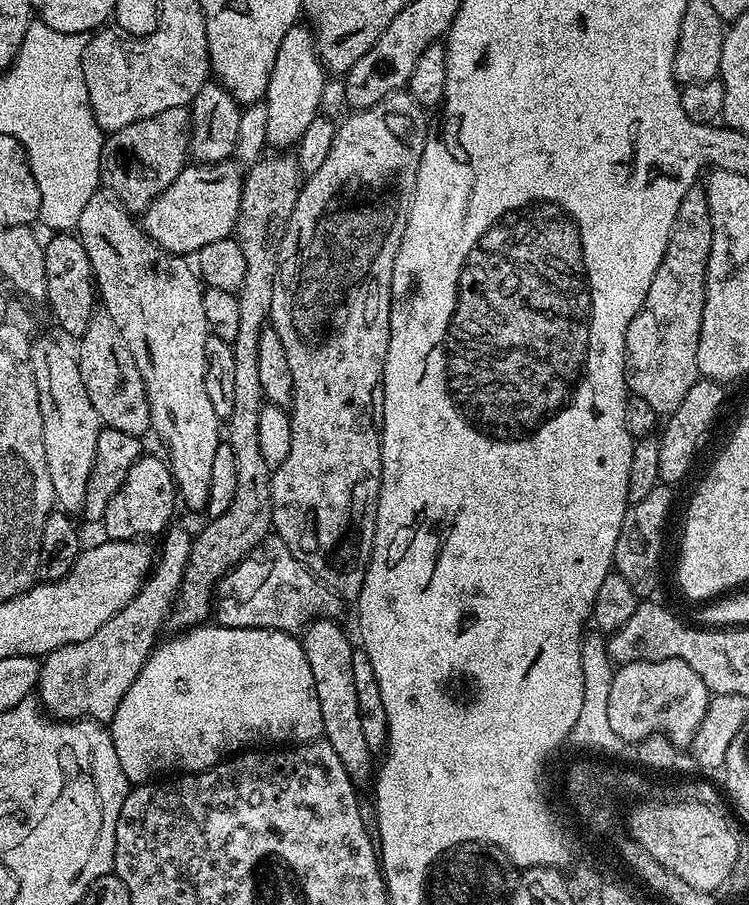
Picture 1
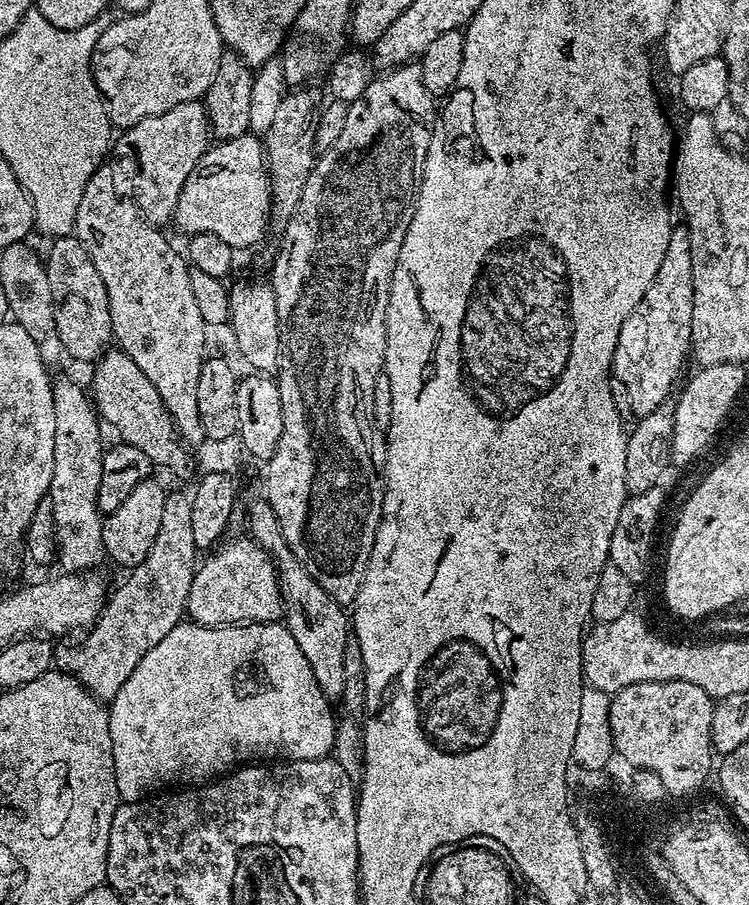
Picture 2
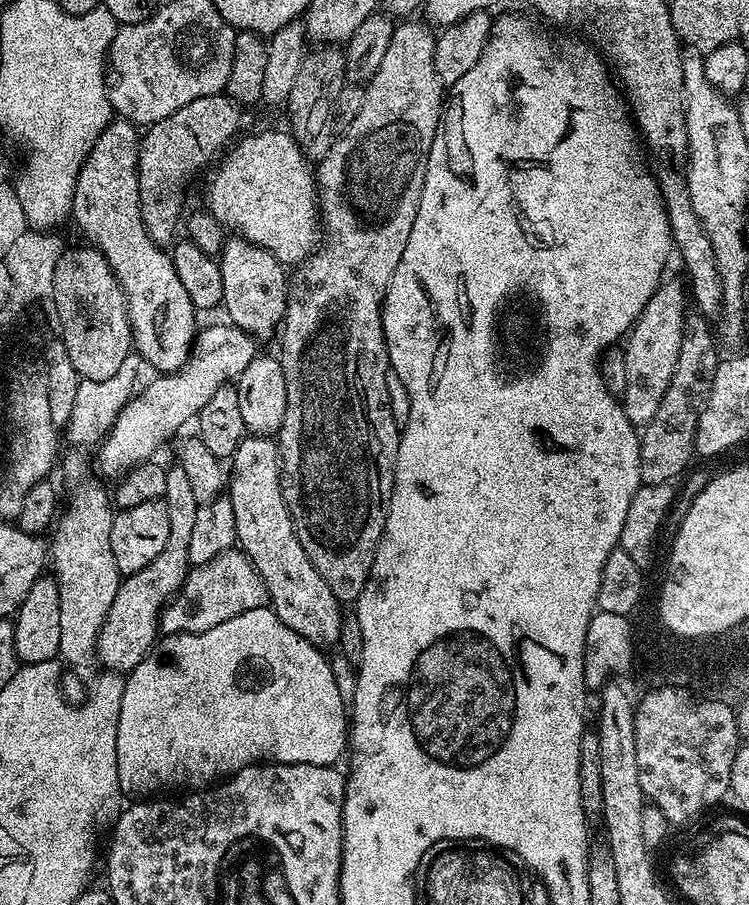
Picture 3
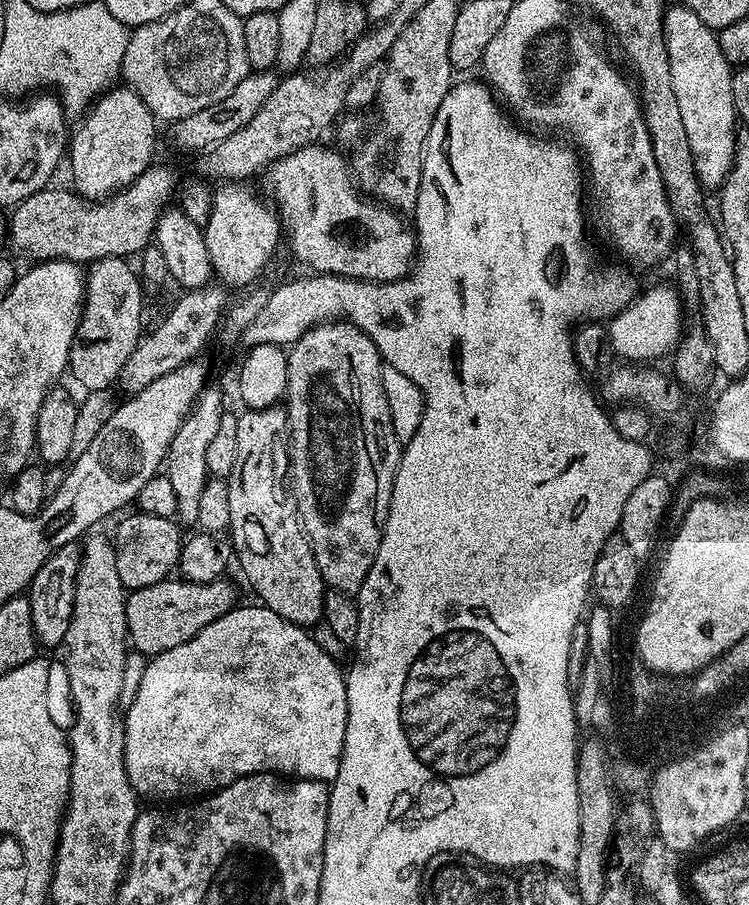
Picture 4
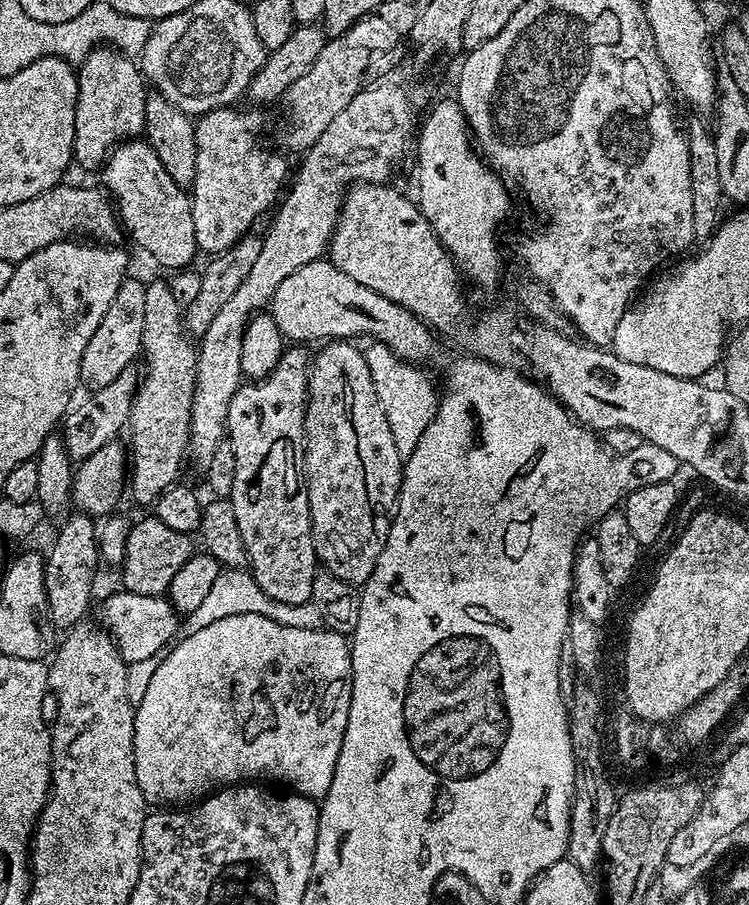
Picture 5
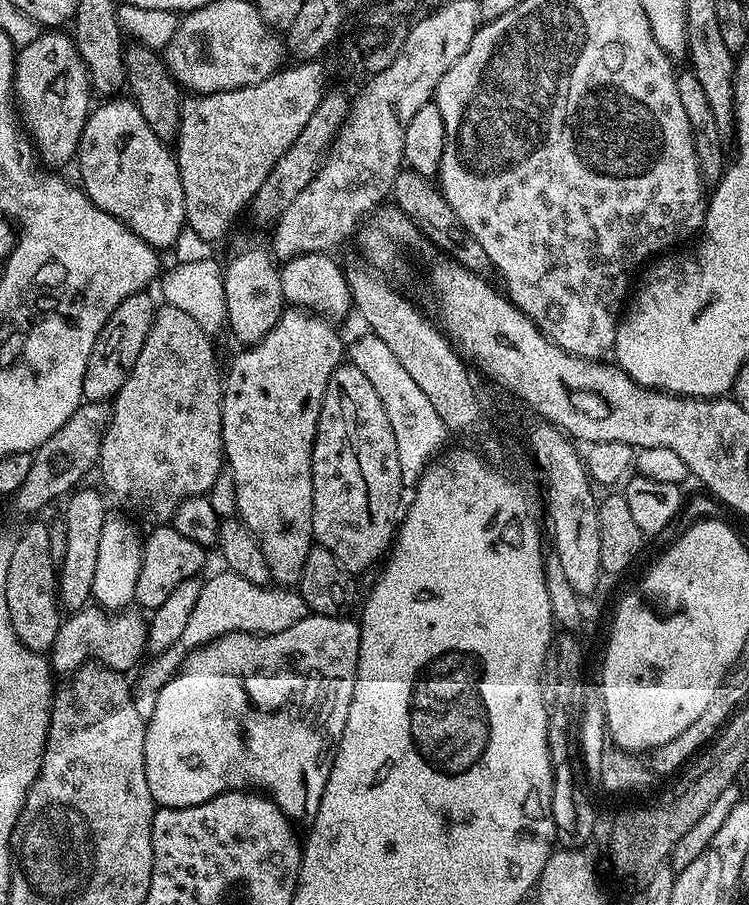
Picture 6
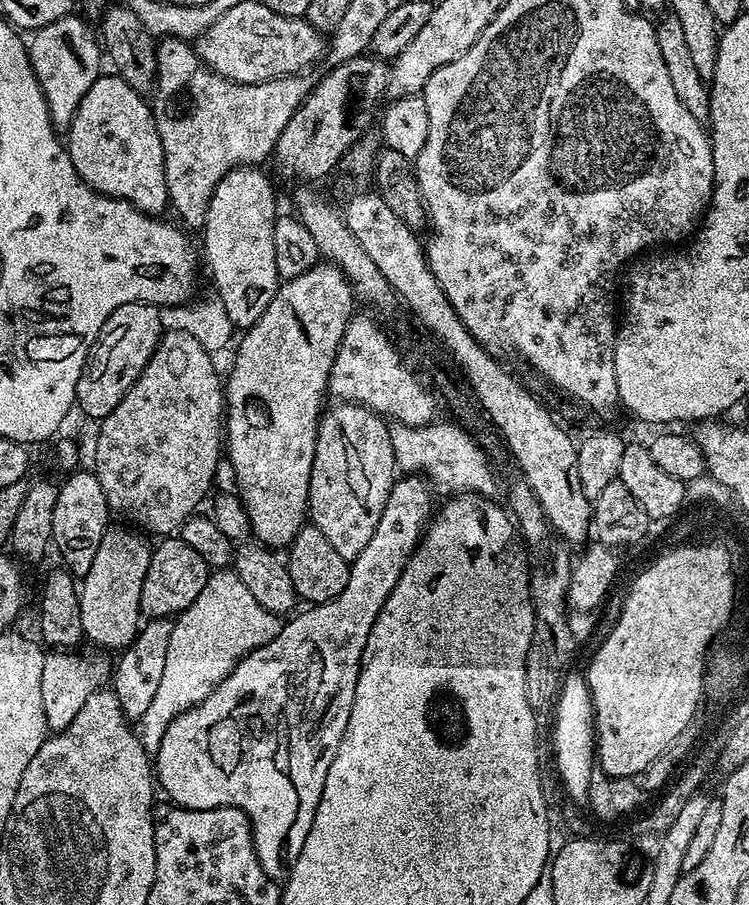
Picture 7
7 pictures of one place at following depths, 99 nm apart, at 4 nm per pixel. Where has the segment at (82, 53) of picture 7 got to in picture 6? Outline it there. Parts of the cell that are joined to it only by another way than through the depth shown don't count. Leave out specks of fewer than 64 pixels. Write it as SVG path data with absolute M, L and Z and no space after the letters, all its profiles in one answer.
M64 30L41 31L40 36L34 38L34 42L30 42L25 48L17 51L14 100L22 113L23 123L27 127L28 124L32 127L33 138L31 137L31 139L45 165L64 164L71 156L73 159L79 153L80 139L90 111L88 96L90 97L88 67L84 65L84 60L76 49L75 39L69 33L67 36Z

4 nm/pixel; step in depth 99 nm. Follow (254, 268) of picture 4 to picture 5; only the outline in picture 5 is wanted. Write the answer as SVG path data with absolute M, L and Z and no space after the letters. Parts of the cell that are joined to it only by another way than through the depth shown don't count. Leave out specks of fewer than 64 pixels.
M240 106L215 108L213 112L203 113L195 121L195 126L196 161L194 162L194 178L190 185L194 238L197 249L201 253L215 254L230 250L230 246L234 246L241 238L253 231L252 223L259 216L267 217L273 211L278 195L289 175L288 164L282 157L267 152L260 145L260 140L256 137L256 131L260 128L260 116L256 112L243 112Z

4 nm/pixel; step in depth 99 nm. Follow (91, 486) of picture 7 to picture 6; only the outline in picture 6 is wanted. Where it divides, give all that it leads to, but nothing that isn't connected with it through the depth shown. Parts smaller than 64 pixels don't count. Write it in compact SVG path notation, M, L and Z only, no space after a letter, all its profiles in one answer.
M80 486L67 497L68 509L63 509L66 522L66 556L58 568L58 600L69 613L78 612L92 600L94 570L98 563L98 541L106 509L104 500L92 488Z

